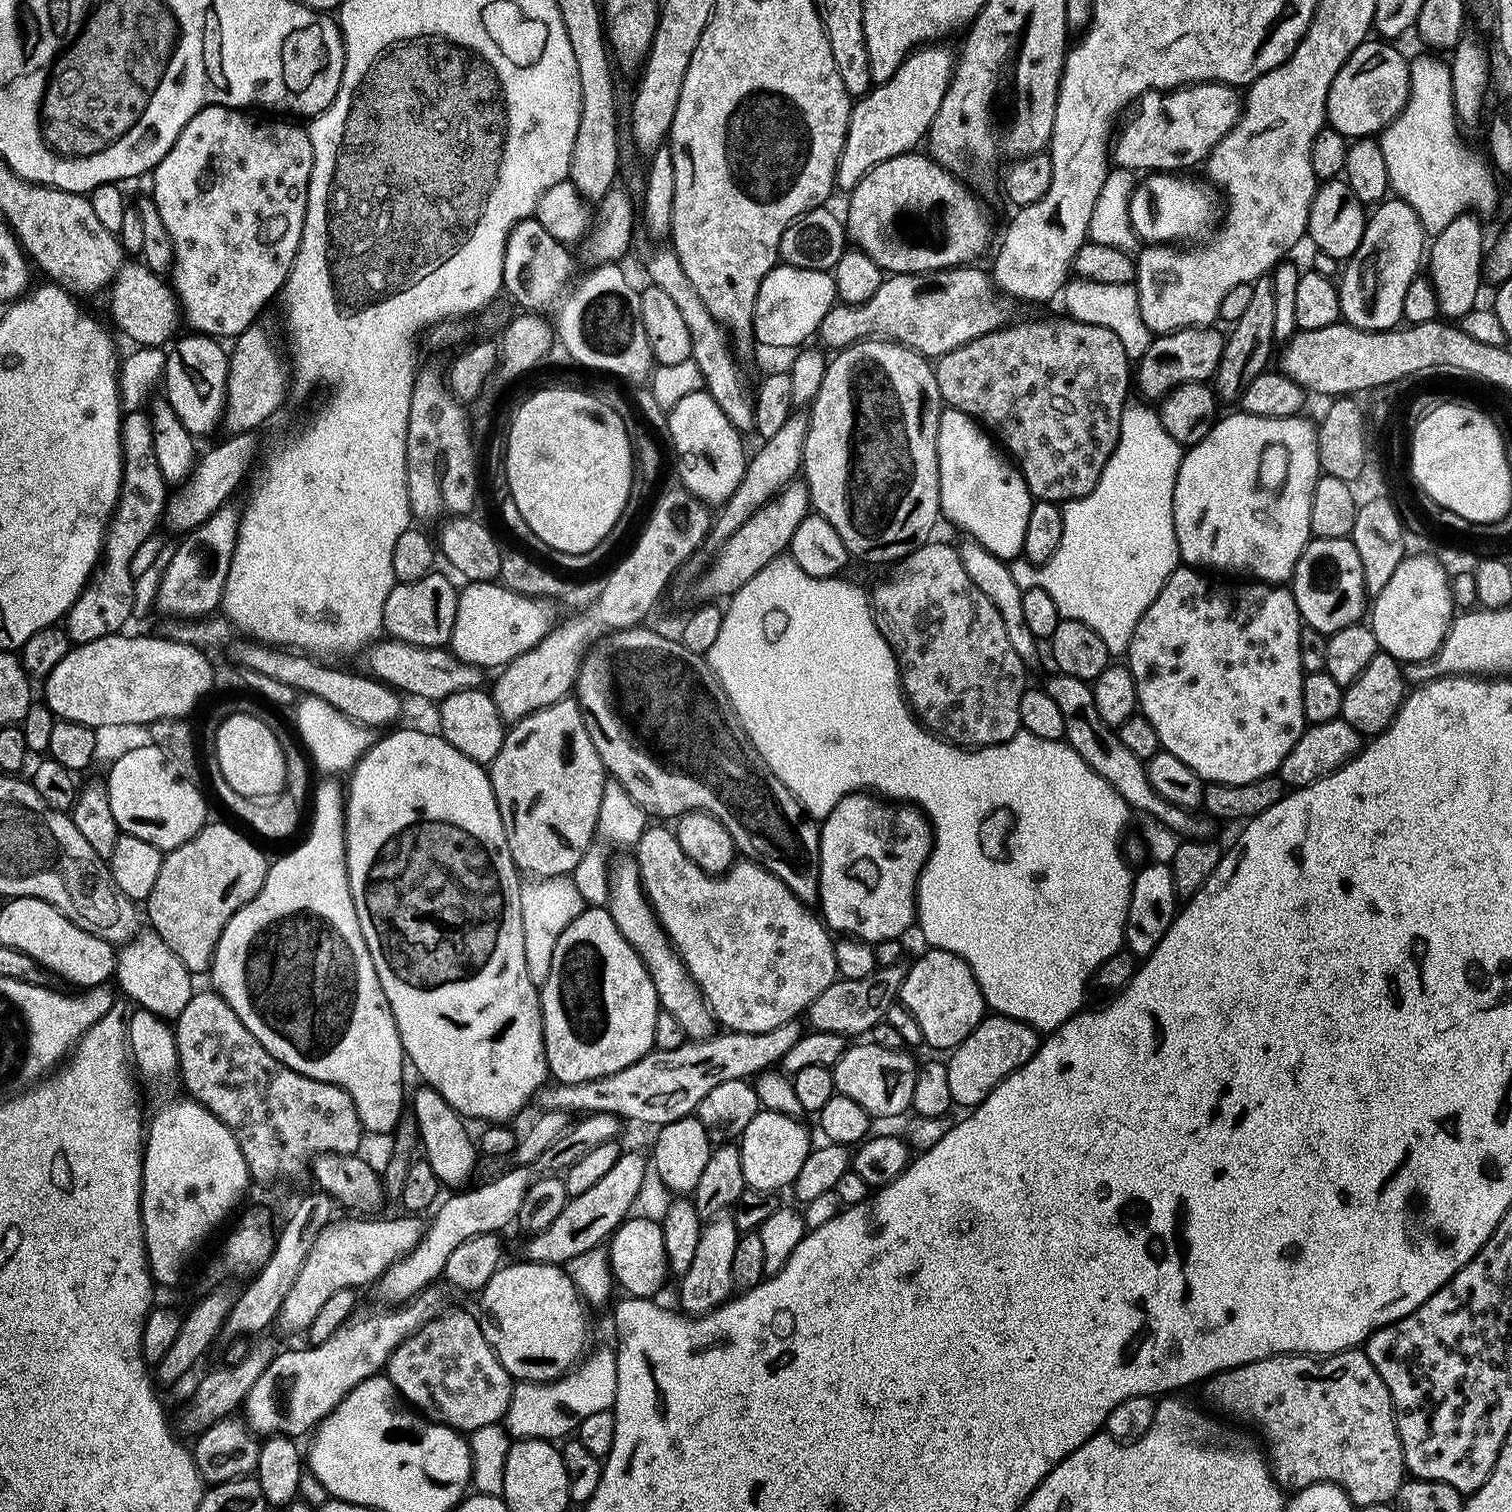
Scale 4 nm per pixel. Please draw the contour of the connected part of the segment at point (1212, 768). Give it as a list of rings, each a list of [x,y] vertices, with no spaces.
[[[1177,566],[1170,574],[1170,578],[1162,586],[1162,590],[1158,594],[1158,598],[1154,598],[1154,602],[1150,602],[1150,606],[1142,614],[1142,618],[1138,622],[1138,626],[1134,626],[1134,634],[1130,638],[1130,646],[1126,653],[1126,667],[1132,673],[1134,682],[1136,683],[1136,703],[1139,711],[1144,711],[1147,727],[1156,735],[1159,747],[1163,751],[1174,754],[1174,758],[1178,758],[1178,762],[1186,762],[1186,766],[1190,766],[1190,770],[1194,770],[1194,774],[1198,774],[1200,779],[1210,784],[1245,784],[1246,782],[1254,782],[1263,776],[1271,776],[1279,773],[1282,762],[1286,758],[1286,754],[1290,754],[1290,750],[1294,750],[1294,742],[1298,742],[1298,738],[1303,734],[1306,721],[1304,719],[1304,711],[1302,710],[1302,682],[1305,678],[1305,670],[1300,661],[1298,654],[1298,638],[1302,621],[1300,619],[1300,611],[1294,602],[1294,594],[1291,587],[1281,586],[1278,584],[1265,584],[1263,582],[1248,582],[1252,584],[1223,584],[1220,580],[1211,580],[1211,575],[1205,574],[1203,571],[1197,570],[1192,566]]]

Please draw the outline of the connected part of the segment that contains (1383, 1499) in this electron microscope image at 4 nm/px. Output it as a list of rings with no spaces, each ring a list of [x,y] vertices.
[[[1349,1350],[1331,1354],[1285,1354],[1283,1356],[1262,1358],[1258,1362],[1250,1362],[1246,1366],[1238,1366],[1218,1373],[1207,1381],[1206,1387],[1208,1387],[1209,1402],[1218,1411],[1225,1412],[1226,1415],[1233,1416],[1236,1420],[1245,1420],[1246,1423],[1260,1428],[1261,1434],[1264,1435],[1262,1444],[1266,1449],[1268,1462],[1272,1469],[1272,1477],[1276,1479],[1276,1483],[1281,1488],[1299,1490],[1315,1484],[1336,1484],[1342,1490],[1346,1490],[1346,1494],[1351,1498],[1353,1505],[1360,1510],[1366,1506],[1392,1504],[1397,1494],[1400,1493],[1400,1488],[1404,1485],[1406,1479],[1406,1469],[1404,1467],[1404,1455],[1402,1454],[1402,1442],[1396,1425],[1396,1407],[1392,1405],[1390,1390],[1386,1390],[1386,1382],[1382,1382],[1378,1370],[1374,1370],[1367,1351]]]

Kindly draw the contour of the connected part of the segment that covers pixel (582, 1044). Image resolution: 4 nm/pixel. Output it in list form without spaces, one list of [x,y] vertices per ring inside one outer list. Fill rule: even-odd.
[[[585,907],[584,912],[578,914],[578,918],[574,918],[574,922],[570,922],[570,926],[566,926],[566,930],[562,930],[562,934],[558,938],[558,946],[554,946],[554,958],[550,958],[550,975],[544,984],[539,985],[538,991],[540,994],[540,1013],[544,1023],[544,1053],[548,1063],[548,1071],[553,1081],[562,1084],[581,1084],[582,1082],[597,1080],[603,1076],[612,1076],[618,1070],[626,1070],[626,1066],[638,1062],[638,1058],[642,1058],[647,1052],[653,1051],[654,1018],[658,1011],[654,982],[650,978],[646,966],[640,961],[640,955],[632,949],[630,942],[626,942],[626,938],[622,938],[618,926],[614,926],[614,918],[608,913],[607,907]]]

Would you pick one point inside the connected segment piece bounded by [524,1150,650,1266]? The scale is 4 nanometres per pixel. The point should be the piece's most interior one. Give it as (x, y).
(588, 1220)

